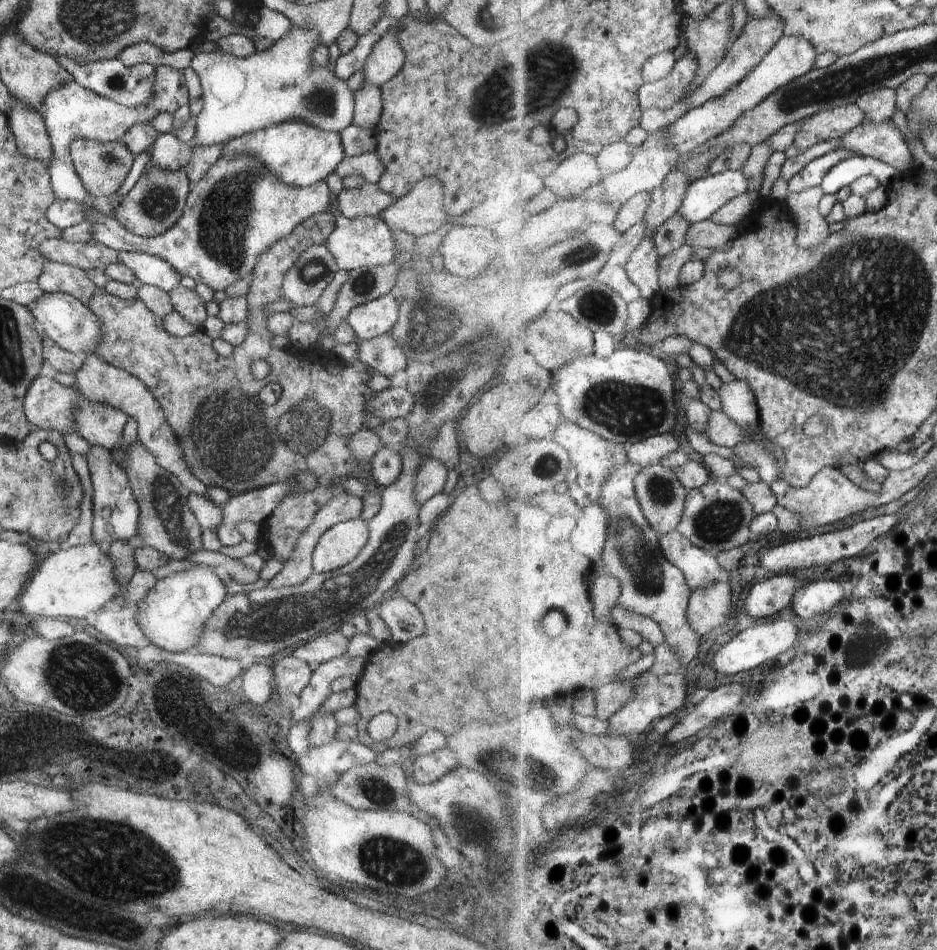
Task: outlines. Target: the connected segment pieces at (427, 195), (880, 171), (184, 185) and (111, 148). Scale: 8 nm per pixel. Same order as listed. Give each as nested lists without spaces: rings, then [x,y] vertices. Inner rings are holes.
[[[423,178],[379,217],[392,232],[403,230],[413,237],[430,234],[450,220],[444,210],[443,194],[443,184],[437,178]]]
[[[858,155],[841,160],[823,177],[819,187],[826,194],[838,194],[842,188],[852,186],[863,176],[876,176],[882,185],[889,187],[902,174],[894,166],[874,157]]]
[[[150,166],[143,171],[134,187],[124,195],[124,200],[114,212],[115,219],[136,236],[160,236],[170,230],[182,216],[191,187],[185,170],[154,170],[154,166]]]
[[[76,138],[70,144],[70,156],[74,170],[80,177],[84,188],[94,197],[110,197],[115,195],[136,159],[122,142],[94,142],[85,138]]]

